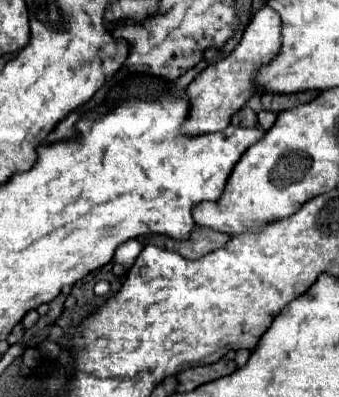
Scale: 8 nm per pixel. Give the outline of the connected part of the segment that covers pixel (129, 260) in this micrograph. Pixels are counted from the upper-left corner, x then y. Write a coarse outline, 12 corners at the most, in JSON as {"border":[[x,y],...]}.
{"border":[[137,239],[123,243],[113,261],[131,267],[139,253]]}

